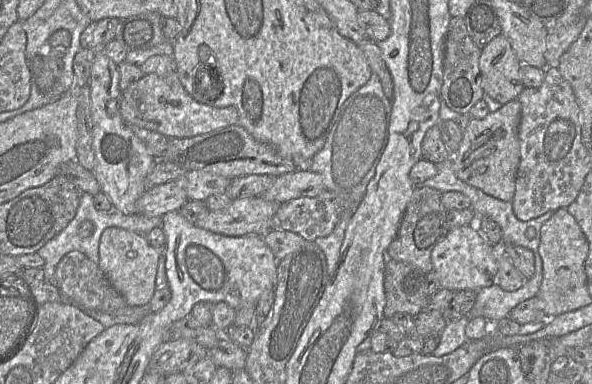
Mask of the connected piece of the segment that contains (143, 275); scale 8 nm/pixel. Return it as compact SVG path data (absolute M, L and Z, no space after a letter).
M110 227L103 231L99 243L99 268L109 280L111 285L121 294L129 306L148 305L155 290L155 280L158 268L158 261L162 254L165 254L166 243L164 247L152 247L146 240L146 237L137 233Z

